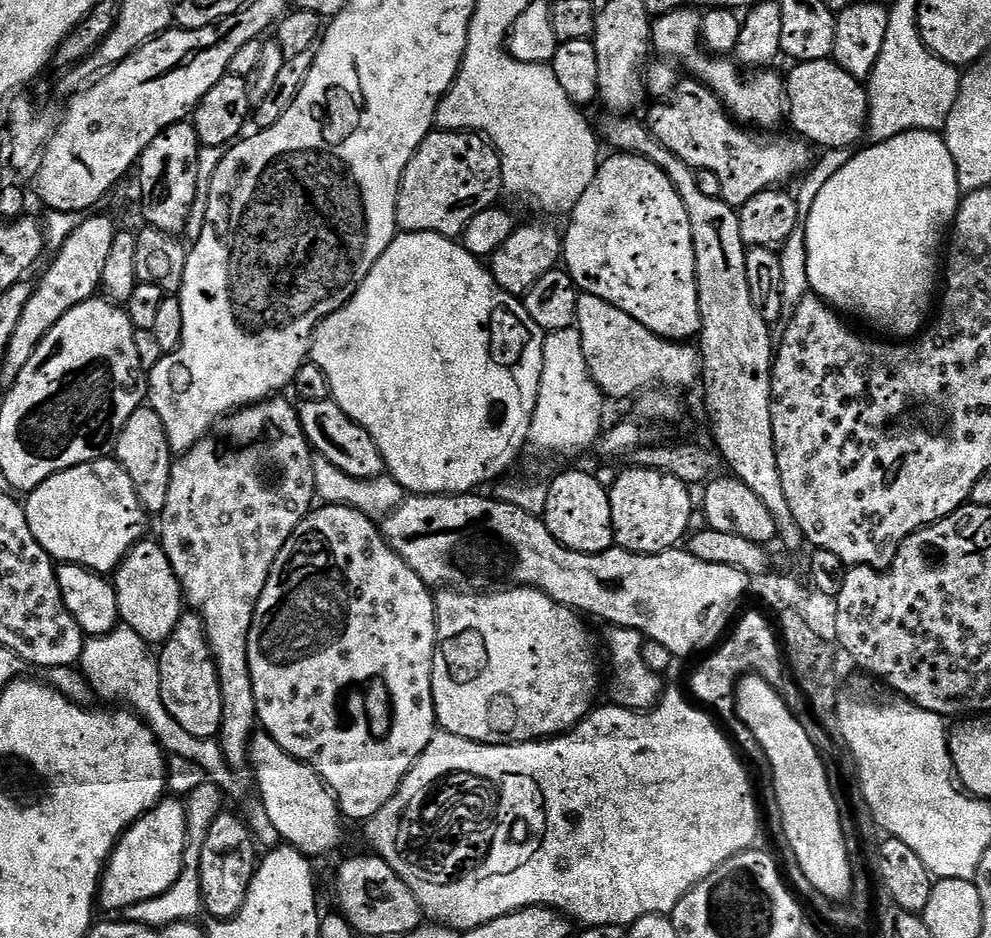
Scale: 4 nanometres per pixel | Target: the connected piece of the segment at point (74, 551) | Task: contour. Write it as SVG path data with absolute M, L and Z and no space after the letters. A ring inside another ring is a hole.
M112 458L91 460L54 474L27 493L24 513L34 538L53 561L77 564L101 574L115 573L120 563L128 557L129 550L145 539L144 527L149 520L134 490L134 482L130 482L130 474L126 474L126 470L122 470L122 466Z

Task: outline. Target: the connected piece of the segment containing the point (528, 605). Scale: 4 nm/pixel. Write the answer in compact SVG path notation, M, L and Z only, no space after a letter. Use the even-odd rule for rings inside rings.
M512 586L507 590L492 590L487 594L469 594L455 590L440 590L435 593L436 598L436 649L434 650L434 662L432 663L432 698L436 707L436 722L443 731L450 734L458 734L458 738L473 740L479 744L530 744L533 740L543 740L553 736L559 736L566 732L571 732L589 712L593 711L594 703L592 699L596 696L596 648L592 645L592 636L588 633L588 628L583 624L581 617L573 609L567 608L565 604L551 600L544 592L537 588L525 588L523 586Z

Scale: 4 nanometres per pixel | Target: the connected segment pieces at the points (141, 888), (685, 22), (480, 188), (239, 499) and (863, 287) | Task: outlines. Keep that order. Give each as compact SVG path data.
M176 798L161 800L145 816L134 821L124 831L124 837L116 843L116 849L113 850L111 858L108 859L108 864L104 868L104 874L100 881L99 907L112 912L108 914L120 914L138 903L158 898L159 895L166 893L178 881L179 875L182 874L183 854L187 848L187 842L188 828L185 805Z
M689 6L679 8L665 16L652 20L651 47L661 52L663 59L685 64L695 79L703 82L728 110L733 120L756 130L776 130L786 120L786 80L772 70L752 70L749 76L743 76L741 65L732 58L721 58L709 54L702 47L702 16L697 9Z
M433 130L410 158L400 183L396 226L401 233L437 232L456 238L482 210L493 207L504 188L500 155L483 135L467 130Z
M267 398L249 404L223 421L224 432L230 439L253 440L253 444L244 444L235 452L216 440L203 438L183 453L173 463L170 495L158 516L158 542L166 550L166 558L170 558L170 566L184 591L187 607L202 618L216 660L222 686L222 726L218 739L222 754L226 754L226 762L237 774L249 767L252 738L258 728L254 682L250 678L248 661L248 631L256 613L256 603L258 598L262 598L266 578L282 546L286 546L290 534L294 534L316 500L313 449L304 436L297 409L280 399L284 398Z
M939 131L934 132L903 132L889 140L869 143L869 148L861 147L860 153L849 155L846 166L818 190L818 198L814 198L814 206L810 214L803 221L806 242L806 274L808 275L809 289L820 299L831 304L837 312L852 316L865 316L873 320L880 328L885 328L892 338L916 338L921 335L922 329L929 323L930 313L934 308L932 295L938 292L938 276L936 271L942 268L942 249L946 244L946 237L955 221L956 212L960 208L962 193L958 186L958 170L954 166L954 158L950 158L950 150L946 146L943 135Z

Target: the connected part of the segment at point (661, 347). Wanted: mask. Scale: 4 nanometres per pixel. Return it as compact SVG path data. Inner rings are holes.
M585 292L578 298L574 327L582 338L586 366L605 397L624 400L643 388L652 390L663 386L668 390L676 390L672 388L688 388L695 380L697 383L701 379L700 354L691 343L667 340L665 336L646 330L642 322L630 318L630 314L618 310L618 306L594 294Z

